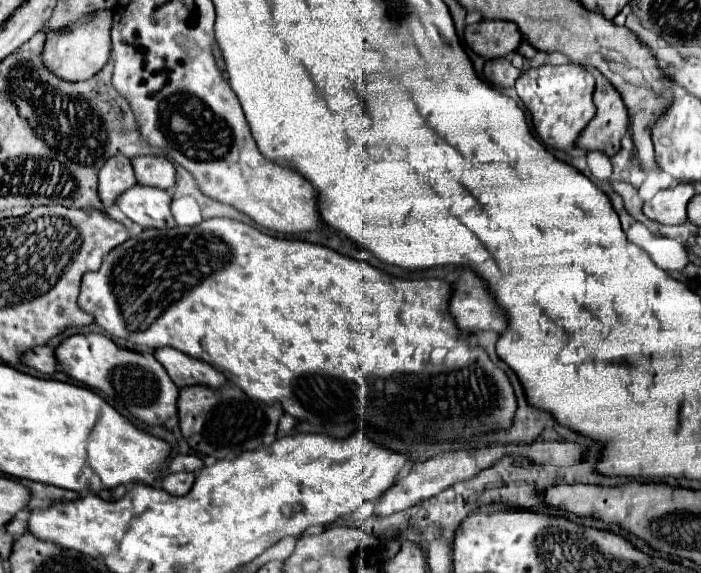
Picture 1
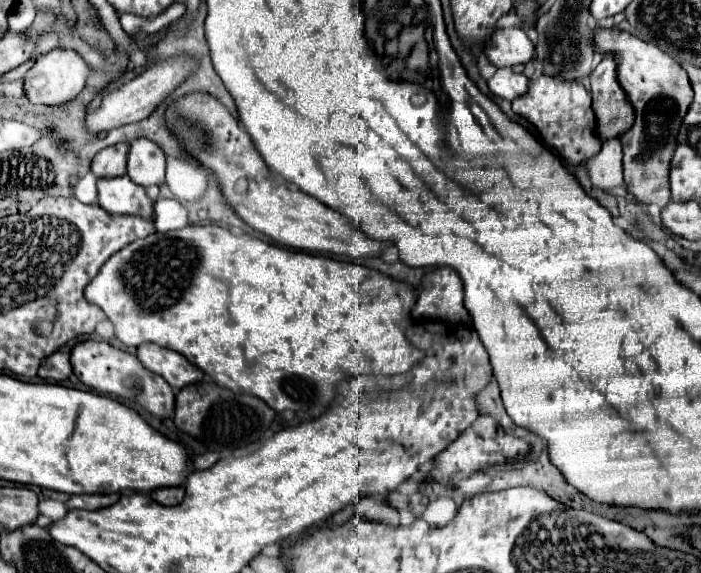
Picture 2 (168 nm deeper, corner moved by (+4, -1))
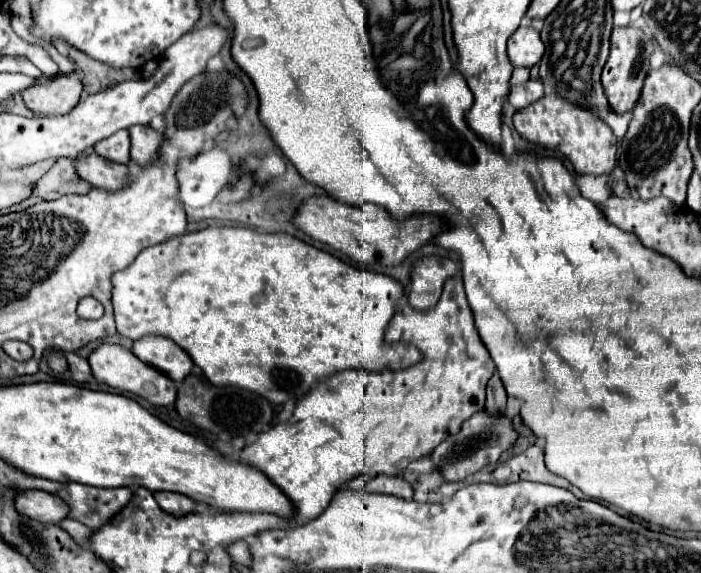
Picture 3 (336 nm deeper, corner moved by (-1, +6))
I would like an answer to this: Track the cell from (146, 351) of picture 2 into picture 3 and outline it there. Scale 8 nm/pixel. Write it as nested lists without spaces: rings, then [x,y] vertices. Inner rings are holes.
[[[143,336],[133,344],[131,350],[141,358],[141,362],[159,368],[177,384],[183,382],[183,378],[187,378],[193,368],[189,354],[165,336]]]

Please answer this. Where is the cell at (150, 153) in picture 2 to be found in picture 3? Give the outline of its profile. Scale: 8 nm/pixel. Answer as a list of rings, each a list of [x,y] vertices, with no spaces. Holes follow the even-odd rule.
[[[131,126],[131,160],[139,166],[149,166],[157,160],[165,136],[151,126]]]

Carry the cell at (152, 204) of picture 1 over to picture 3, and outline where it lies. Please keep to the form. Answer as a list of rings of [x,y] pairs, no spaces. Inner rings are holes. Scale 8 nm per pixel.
[[[89,152],[87,158],[79,160],[77,172],[91,186],[103,188],[107,192],[121,190],[121,188],[125,188],[129,184],[129,168],[125,164],[109,162],[109,160],[101,158],[95,152]]]

